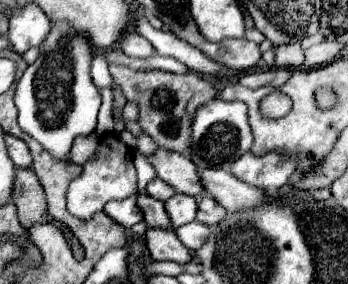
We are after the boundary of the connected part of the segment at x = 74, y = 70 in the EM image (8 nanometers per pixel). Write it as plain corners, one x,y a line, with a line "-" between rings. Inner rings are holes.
64,22
52,24
48,38
40,48
40,56
28,66
16,88
18,124
54,160
70,160
70,148
76,136
90,136
96,130
100,108
100,92
90,78
90,62
94,50
88,40

